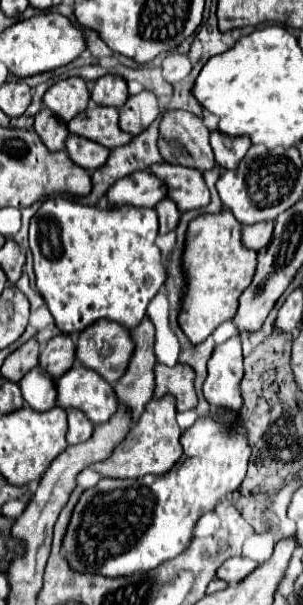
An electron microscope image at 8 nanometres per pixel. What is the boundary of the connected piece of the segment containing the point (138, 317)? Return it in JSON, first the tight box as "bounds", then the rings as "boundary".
{"bounds":[30,197,166,335],"boundary":[[[62,197],[46,199],[30,219],[30,249],[34,255],[36,287],[44,297],[56,327],[70,335],[84,331],[84,327],[90,327],[98,319],[110,319],[120,323],[124,329],[134,329],[146,315],[150,299],[166,281],[164,259],[156,245],[156,237],[158,219],[154,209],[100,209],[70,203]]]}

